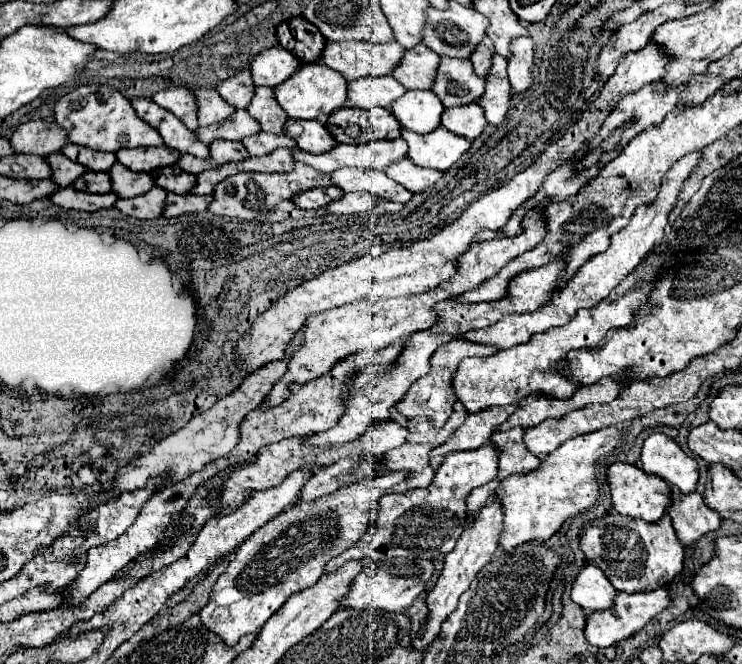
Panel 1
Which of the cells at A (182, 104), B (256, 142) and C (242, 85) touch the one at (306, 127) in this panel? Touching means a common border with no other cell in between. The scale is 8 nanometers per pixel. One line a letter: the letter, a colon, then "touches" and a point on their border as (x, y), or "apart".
A: apart
B: touches (291, 137)
C: apart

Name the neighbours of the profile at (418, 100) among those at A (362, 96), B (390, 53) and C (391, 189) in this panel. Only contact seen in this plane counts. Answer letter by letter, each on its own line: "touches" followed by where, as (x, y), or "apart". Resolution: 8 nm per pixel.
A: touches (397, 99)
B: apart
C: apart

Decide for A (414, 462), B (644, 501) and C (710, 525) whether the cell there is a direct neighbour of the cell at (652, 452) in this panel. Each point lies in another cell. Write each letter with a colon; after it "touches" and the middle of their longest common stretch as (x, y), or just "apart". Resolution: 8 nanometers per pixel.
A: apart
B: touches (653, 474)
C: touches (680, 489)

